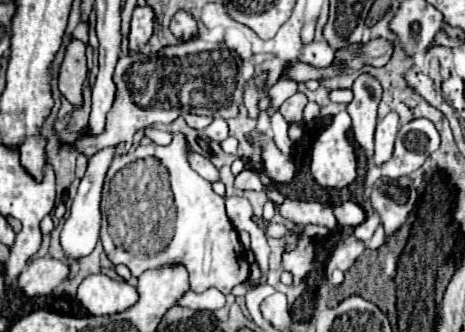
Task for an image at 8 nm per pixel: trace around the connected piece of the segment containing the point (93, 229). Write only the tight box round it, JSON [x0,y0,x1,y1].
[61,148,113,266]

